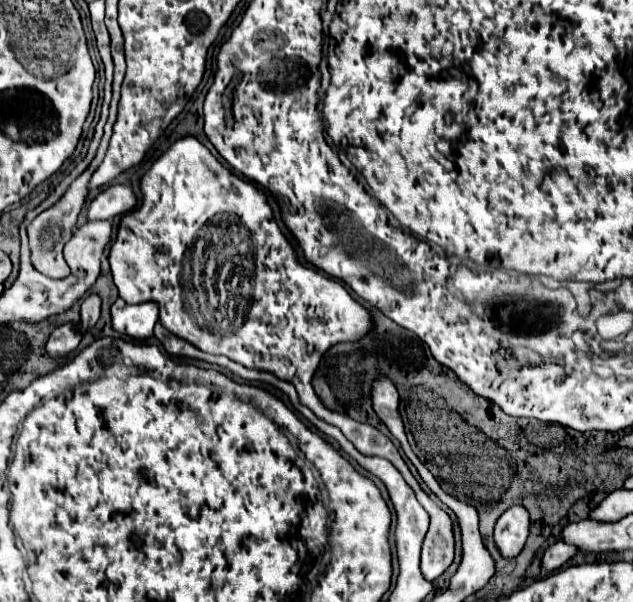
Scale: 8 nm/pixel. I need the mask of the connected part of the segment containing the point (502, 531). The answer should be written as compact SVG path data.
M523 505L509 507L495 525L495 543L503 557L515 557L523 549L529 535L529 511Z

